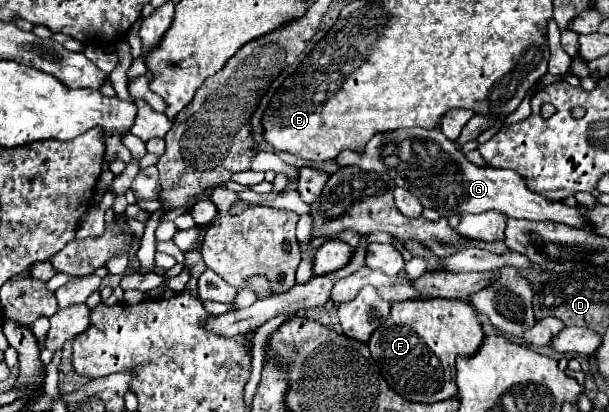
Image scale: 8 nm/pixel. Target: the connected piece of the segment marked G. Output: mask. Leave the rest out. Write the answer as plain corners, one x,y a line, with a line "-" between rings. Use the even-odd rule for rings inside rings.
401,128
385,134
373,134
373,138
365,144
363,150
343,150
337,156
339,166
357,166
361,170
373,170
379,174
389,174
397,186
413,192
425,208
433,208
441,212
441,216
465,214
465,212
485,212
499,210
511,218
527,218
527,220
553,220
575,228
587,228
585,220
577,212
563,202
547,200
525,186
525,180
515,170
477,166
465,158
465,154
457,148
457,144
441,130
425,130
417,128

